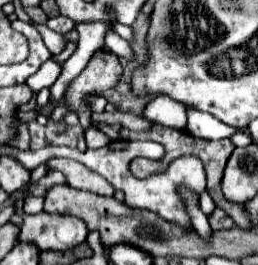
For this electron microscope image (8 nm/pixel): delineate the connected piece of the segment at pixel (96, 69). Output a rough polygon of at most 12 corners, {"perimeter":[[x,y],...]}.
{"perimeter":[[98,49],[86,69],[68,85],[66,105],[50,113],[64,117],[88,93],[112,89],[122,75],[118,57]]}

